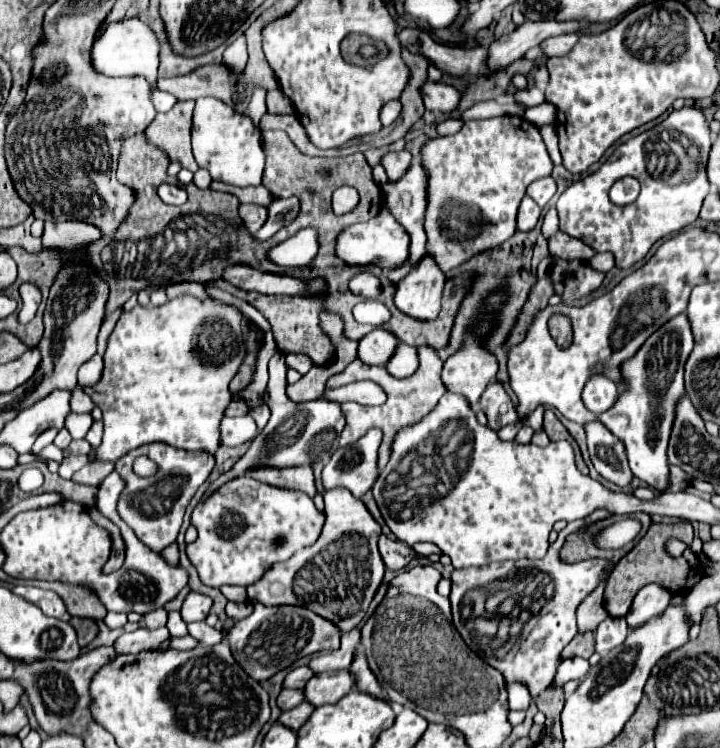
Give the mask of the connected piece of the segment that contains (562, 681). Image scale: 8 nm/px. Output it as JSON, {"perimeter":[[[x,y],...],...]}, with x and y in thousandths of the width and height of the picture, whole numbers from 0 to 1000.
{"perimeter":[[[806,878],[783,881],[783,884],[775,889],[764,918],[781,918],[781,916],[786,916],[789,910],[811,908],[811,902],[817,900],[817,894],[819,894],[819,886],[817,886],[814,881],[806,881]]]}

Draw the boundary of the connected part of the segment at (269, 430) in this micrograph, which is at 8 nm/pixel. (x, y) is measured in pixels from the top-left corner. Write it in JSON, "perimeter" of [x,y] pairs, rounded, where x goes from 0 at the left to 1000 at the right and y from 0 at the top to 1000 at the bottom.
{"perimeter":[[[383,469],[372,487],[374,508],[365,525],[365,536],[375,547],[375,563],[372,568],[347,590],[344,603],[322,622],[319,630],[308,632],[300,643],[292,646],[289,656],[283,659],[281,670],[286,670],[300,651],[308,651],[311,646],[344,635],[350,627],[361,624],[378,624],[378,627],[397,627],[397,624],[417,624],[417,622],[431,622],[436,616],[447,616],[456,608],[461,608],[469,600],[469,584],[478,571],[478,555],[472,549],[472,541],[456,539],[450,533],[439,536],[422,536],[422,539],[408,539],[397,531],[397,499],[399,491],[394,485],[394,472]]]}

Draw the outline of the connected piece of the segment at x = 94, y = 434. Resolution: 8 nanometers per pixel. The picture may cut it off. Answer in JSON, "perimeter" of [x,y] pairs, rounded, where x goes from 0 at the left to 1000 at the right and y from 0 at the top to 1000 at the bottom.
{"perimeter":[[[131,563],[125,575],[122,576],[118,587],[129,596],[128,606],[124,608],[125,616],[131,615],[132,604],[142,590],[143,583],[143,564]]]}

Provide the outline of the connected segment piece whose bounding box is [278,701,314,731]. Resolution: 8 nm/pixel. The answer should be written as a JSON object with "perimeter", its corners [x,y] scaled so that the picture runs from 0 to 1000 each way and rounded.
{"perimeter":[[[417,940],[414,945],[408,945],[408,948],[403,948],[403,951],[394,951],[389,959],[386,959],[386,967],[389,969],[394,969],[394,972],[400,972],[400,975],[406,975],[406,977],[411,977],[425,961],[428,961],[428,956],[436,951],[436,945],[431,943],[431,940]]]}

